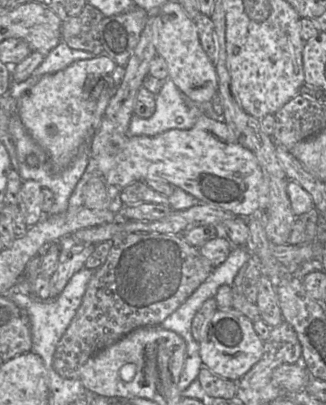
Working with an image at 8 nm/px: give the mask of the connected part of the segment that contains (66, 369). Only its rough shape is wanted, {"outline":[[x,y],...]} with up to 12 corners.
{"outline":[[183,234],[113,236],[59,340],[79,379],[98,351],[160,325],[213,272]]}

